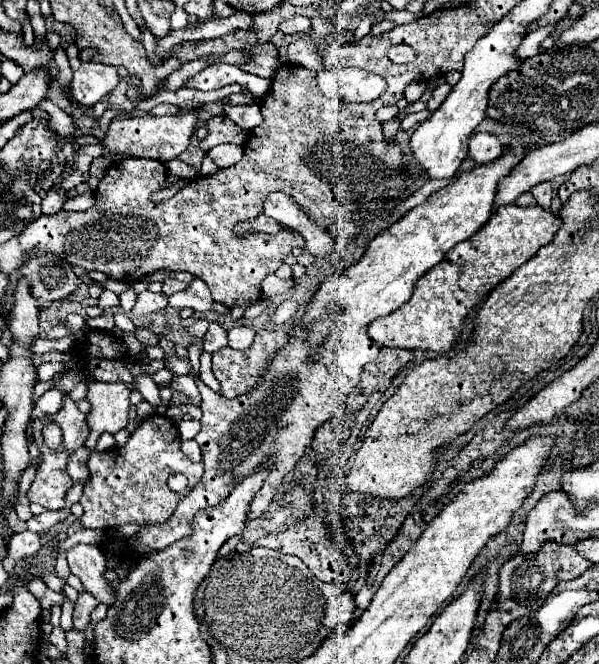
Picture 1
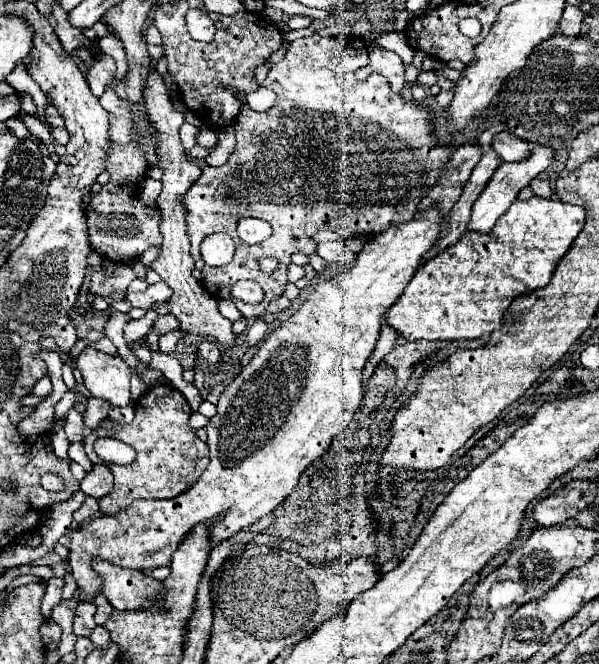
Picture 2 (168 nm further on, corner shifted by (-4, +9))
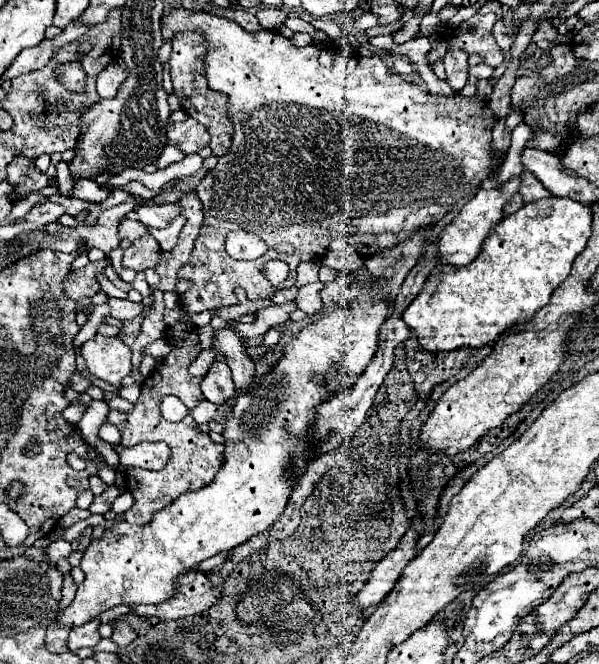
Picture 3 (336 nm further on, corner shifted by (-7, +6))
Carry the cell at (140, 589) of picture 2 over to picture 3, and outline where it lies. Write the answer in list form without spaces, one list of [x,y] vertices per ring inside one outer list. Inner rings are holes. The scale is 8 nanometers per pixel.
[[[186,573],[176,581],[176,597],[160,603],[160,607],[132,607],[136,615],[142,617],[158,617],[160,621],[184,619],[192,617],[210,605],[214,605],[220,597],[222,587],[214,587],[210,583],[210,573]]]

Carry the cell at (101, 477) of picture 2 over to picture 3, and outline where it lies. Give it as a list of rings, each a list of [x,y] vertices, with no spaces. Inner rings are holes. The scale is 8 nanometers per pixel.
[[[110,485],[104,493],[94,495],[94,501],[92,501],[92,505],[90,505],[90,511],[92,511],[92,513],[100,513],[100,515],[104,515],[106,511],[110,511],[110,509],[112,509],[114,499],[116,499],[116,497],[120,497],[120,495],[122,495],[120,487]]]

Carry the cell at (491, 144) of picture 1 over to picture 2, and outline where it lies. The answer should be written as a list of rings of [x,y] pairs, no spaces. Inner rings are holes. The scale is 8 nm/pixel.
[[[499,132],[491,144],[491,148],[501,156],[505,162],[523,162],[531,156],[533,152],[531,142],[523,142],[521,138],[513,136],[511,132]]]

